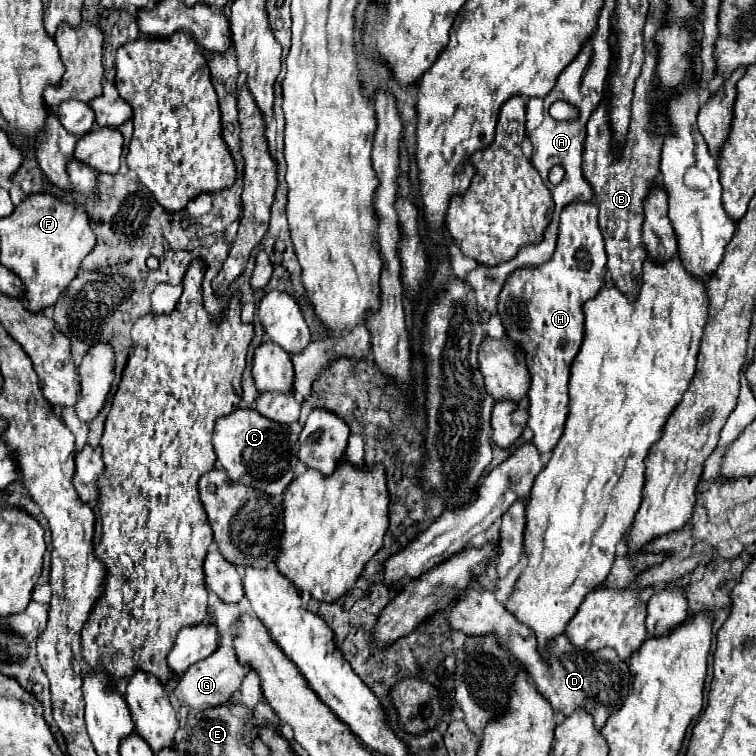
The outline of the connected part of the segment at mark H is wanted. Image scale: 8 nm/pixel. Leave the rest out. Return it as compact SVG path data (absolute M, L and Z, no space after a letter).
M574 201L560 215L558 245L552 259L536 267L516 269L498 295L498 315L506 335L526 353L526 367L532 377L528 427L534 431L532 441L542 455L550 455L564 433L570 365L584 339L582 305L600 291L604 275L606 249L598 229L598 205Z

